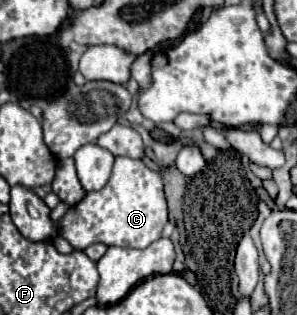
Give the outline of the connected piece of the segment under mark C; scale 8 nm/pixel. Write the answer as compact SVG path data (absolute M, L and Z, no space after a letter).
M115 157L111 181L101 191L87 193L77 205L69 207L61 219L59 233L79 251L93 243L143 249L161 237L165 223L167 201L161 175L151 171L143 161Z

